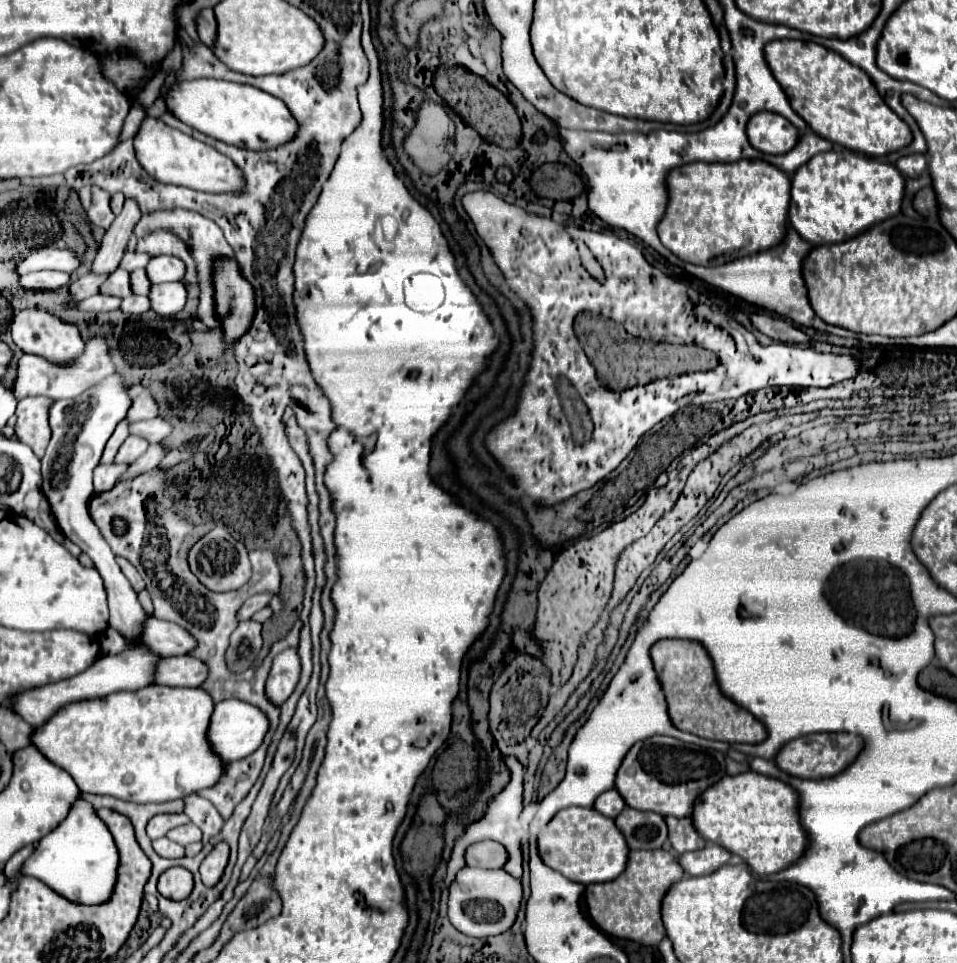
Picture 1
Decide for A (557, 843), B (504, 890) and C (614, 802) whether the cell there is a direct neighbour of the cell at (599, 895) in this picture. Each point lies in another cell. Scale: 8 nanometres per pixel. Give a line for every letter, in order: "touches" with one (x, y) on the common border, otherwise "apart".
A: touches (616, 877)
B: apart
C: apart

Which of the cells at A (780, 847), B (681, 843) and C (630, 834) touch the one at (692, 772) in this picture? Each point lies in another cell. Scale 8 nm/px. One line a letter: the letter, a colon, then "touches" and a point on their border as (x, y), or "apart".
A: touches (703, 791)
B: touches (676, 817)
C: touches (645, 810)

